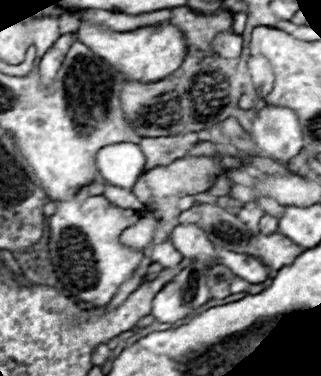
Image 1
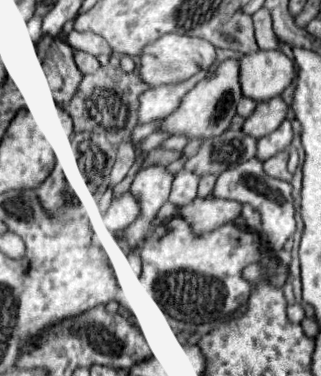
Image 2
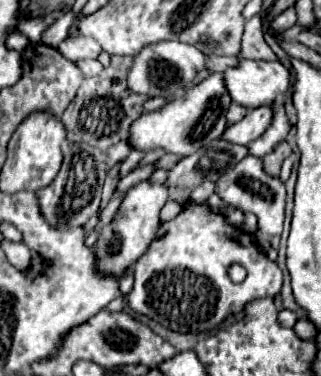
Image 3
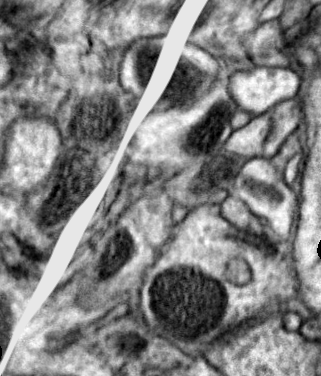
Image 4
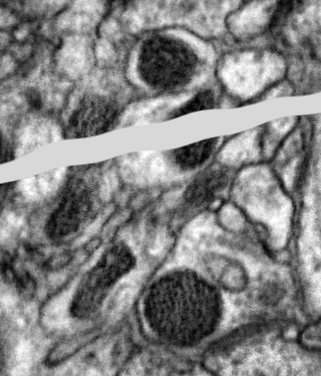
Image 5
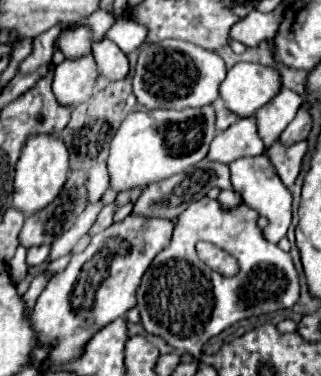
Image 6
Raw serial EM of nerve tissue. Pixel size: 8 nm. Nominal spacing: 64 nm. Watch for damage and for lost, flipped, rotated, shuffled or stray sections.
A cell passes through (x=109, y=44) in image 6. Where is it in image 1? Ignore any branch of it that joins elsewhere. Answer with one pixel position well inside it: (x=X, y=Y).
(x=226, y=45)

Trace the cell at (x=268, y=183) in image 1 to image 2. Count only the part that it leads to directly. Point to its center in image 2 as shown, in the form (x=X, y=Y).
(x=207, y=111)

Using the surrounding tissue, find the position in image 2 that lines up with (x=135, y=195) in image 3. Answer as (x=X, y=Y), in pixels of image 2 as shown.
(x=138, y=193)

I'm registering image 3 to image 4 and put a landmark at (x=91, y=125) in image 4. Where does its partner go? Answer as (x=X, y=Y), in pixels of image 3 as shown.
(x=95, y=127)

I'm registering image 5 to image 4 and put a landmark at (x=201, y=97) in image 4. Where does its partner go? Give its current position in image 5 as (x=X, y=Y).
(x=190, y=80)

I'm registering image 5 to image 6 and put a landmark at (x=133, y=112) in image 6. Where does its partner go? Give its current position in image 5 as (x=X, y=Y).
(x=131, y=101)

